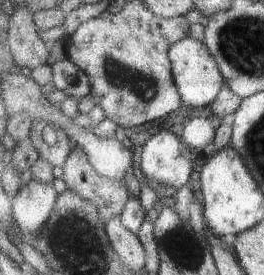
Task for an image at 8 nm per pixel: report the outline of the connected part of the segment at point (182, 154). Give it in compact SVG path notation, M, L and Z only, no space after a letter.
M164 129L143 146L142 171L164 186L181 189L190 185L195 171L195 161L189 159L189 151L177 133Z

